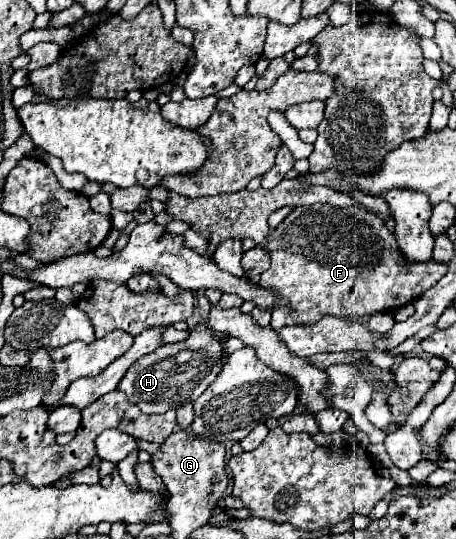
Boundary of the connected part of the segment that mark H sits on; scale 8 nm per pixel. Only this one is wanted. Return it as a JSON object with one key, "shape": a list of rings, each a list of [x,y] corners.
{"shape":[[[196,325],[190,329],[190,335],[184,341],[162,345],[154,353],[140,357],[128,369],[118,389],[126,391],[128,401],[138,405],[138,409],[144,413],[166,413],[168,409],[178,409],[196,401],[222,371],[222,359],[224,339],[212,333],[206,325]]]}

